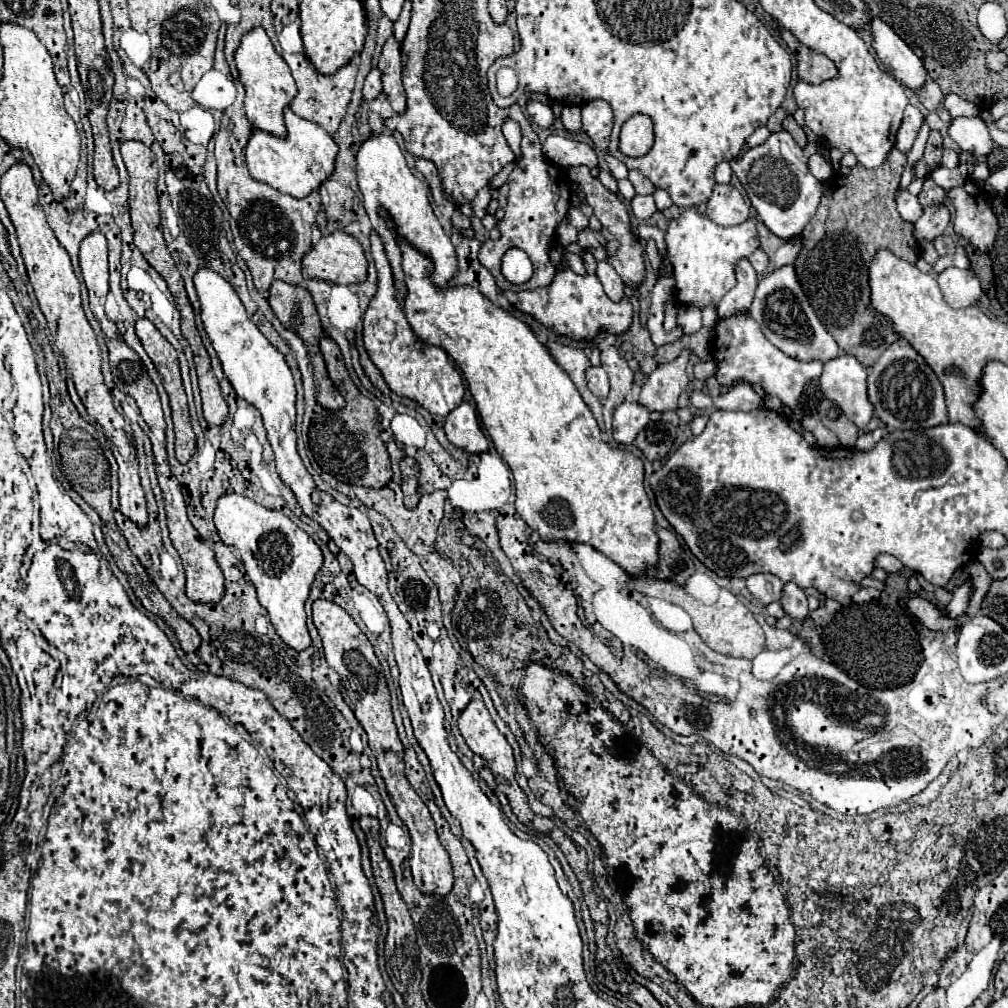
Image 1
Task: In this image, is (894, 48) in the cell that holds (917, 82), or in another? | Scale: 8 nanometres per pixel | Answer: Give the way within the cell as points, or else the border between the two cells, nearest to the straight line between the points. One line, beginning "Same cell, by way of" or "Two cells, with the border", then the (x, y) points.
Same cell, by way of (905, 65)

